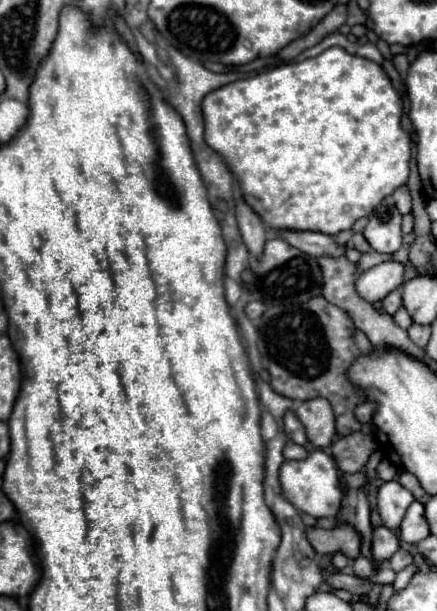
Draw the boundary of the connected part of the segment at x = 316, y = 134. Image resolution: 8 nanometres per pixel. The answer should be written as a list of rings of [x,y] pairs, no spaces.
[[[331,47],[323,51],[317,57],[291,63],[291,65],[279,65],[275,69],[269,69],[265,73],[259,73],[249,79],[239,79],[229,85],[223,85],[215,91],[211,91],[203,99],[203,117],[205,117],[205,143],[223,157],[227,163],[229,171],[235,175],[241,195],[259,213],[261,221],[273,231],[279,233],[279,229],[299,229],[299,231],[319,231],[327,235],[337,235],[339,231],[351,229],[353,223],[361,217],[371,215],[371,211],[387,197],[391,195],[397,187],[407,183],[409,177],[409,159],[411,159],[411,139],[409,133],[401,127],[401,115],[403,115],[403,105],[397,95],[397,91],[391,85],[391,79],[387,73],[373,61],[349,55],[341,47]]]

